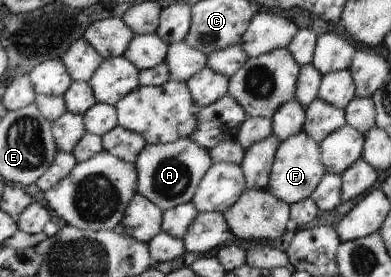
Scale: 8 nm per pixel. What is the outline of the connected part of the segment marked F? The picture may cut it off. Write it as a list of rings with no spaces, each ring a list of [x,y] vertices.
[[[302,130],[294,138],[280,142],[274,165],[271,167],[270,185],[267,190],[278,199],[284,200],[284,203],[302,202],[303,199],[311,197],[326,175],[327,168],[320,155],[320,144]]]

